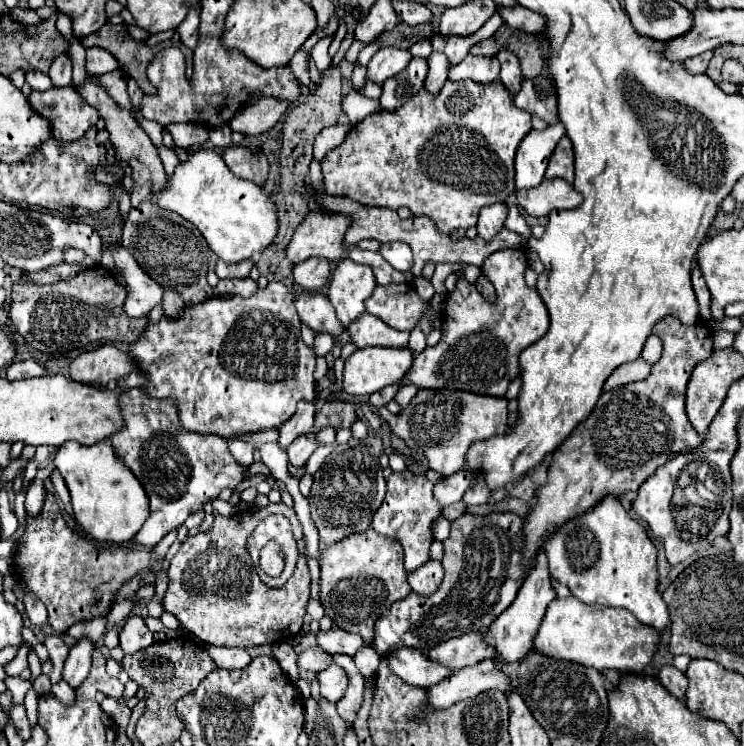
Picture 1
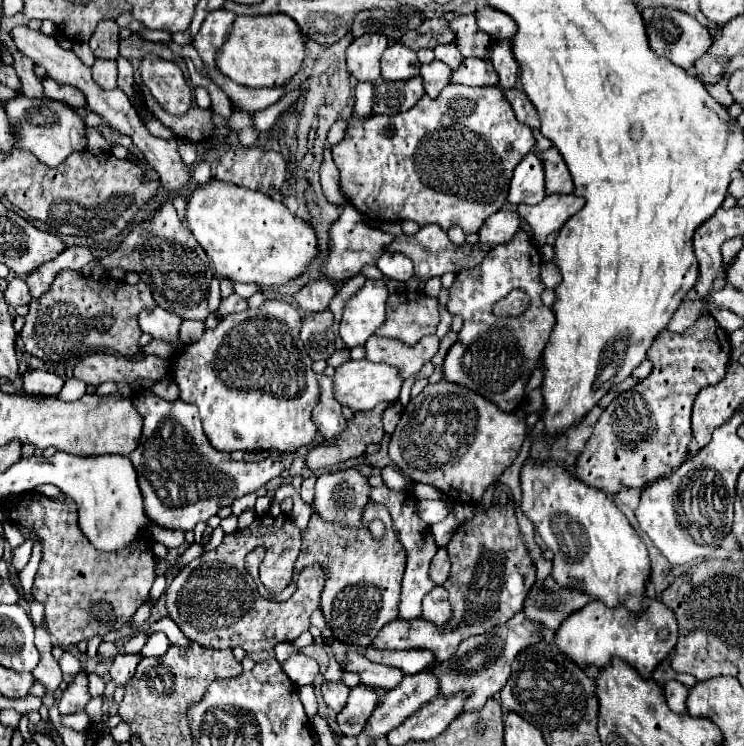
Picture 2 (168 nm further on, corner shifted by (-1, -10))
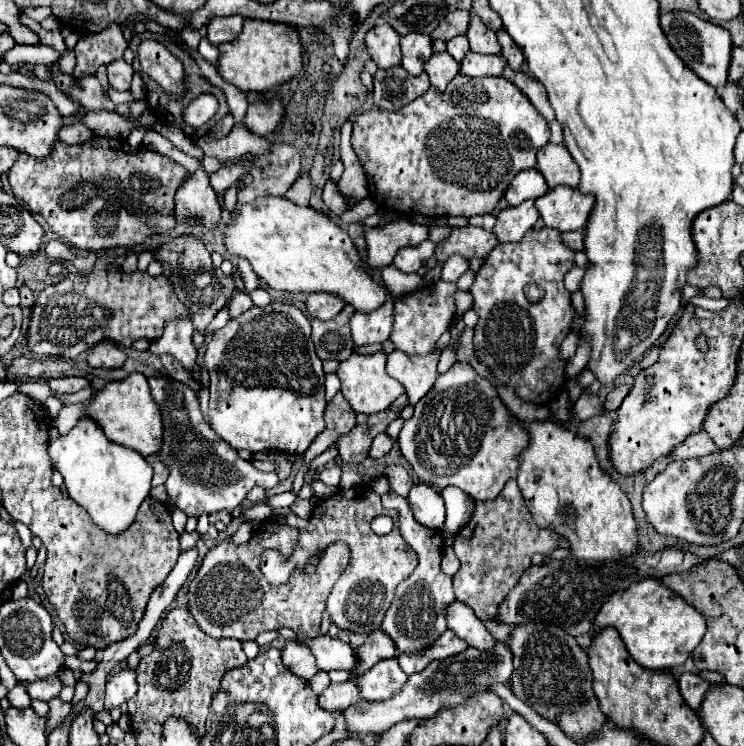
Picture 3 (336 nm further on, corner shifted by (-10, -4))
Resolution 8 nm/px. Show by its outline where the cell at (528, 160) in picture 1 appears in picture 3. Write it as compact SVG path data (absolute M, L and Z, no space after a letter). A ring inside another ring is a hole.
M534 167L528 171L520 171L518 177L506 189L506 201L510 205L520 205L526 199L538 199L548 191L548 183L544 181L542 173Z

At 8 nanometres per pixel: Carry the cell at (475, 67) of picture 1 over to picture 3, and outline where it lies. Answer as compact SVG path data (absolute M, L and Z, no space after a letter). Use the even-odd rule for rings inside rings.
M468 53L460 63L460 73L468 77L492 77L502 75L506 67L506 61L502 55L480 55L480 53Z

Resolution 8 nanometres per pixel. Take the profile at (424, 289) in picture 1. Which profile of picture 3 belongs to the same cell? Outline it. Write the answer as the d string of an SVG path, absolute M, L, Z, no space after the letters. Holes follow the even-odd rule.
M454 255L444 263L442 279L444 281L456 281L466 269L468 269L468 261L464 257L460 257L460 255Z

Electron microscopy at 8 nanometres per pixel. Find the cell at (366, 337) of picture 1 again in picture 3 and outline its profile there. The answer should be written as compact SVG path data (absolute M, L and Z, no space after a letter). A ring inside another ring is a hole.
M434 347L426 355L408 355L400 349L394 349L388 355L386 371L390 377L398 379L406 387L406 393L408 393L412 405L416 405L434 385L434 381L438 377L436 365L438 365L442 351L444 349Z

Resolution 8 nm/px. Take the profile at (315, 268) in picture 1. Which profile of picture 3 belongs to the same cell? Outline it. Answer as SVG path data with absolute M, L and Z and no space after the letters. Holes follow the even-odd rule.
M318 291L318 293L310 293L310 295L308 295L308 301L306 301L308 313L310 313L312 317L322 319L322 321L336 317L336 315L342 311L344 305L346 305L346 303L344 303L342 297L338 297L338 295L334 295L334 293L320 293L320 291Z

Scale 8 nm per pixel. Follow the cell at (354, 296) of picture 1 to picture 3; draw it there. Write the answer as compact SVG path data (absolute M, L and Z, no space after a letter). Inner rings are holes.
M388 297L382 307L370 313L354 311L350 317L350 329L352 339L356 345L368 345L368 343L382 343L388 339L392 325L394 325L394 297Z

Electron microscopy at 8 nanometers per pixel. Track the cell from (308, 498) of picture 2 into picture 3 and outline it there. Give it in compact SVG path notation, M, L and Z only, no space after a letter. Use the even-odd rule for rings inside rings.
M332 465L332 467L326 467L322 473L320 473L320 481L324 481L326 485L332 485L336 487L340 483L340 467L338 465Z

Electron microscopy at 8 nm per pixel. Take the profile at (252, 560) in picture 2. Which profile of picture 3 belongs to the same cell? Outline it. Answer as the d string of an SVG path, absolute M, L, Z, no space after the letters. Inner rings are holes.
M362 485L362 487L352 487L352 489L340 489L336 495L318 501L306 529L300 531L300 545L296 547L292 557L286 561L290 565L284 565L284 559L280 557L278 551L266 549L262 553L260 569L272 585L282 585L288 581L288 575L292 573L292 565L304 573L308 567L308 561L314 555L318 555L324 547L328 547L330 543L336 543L336 541L344 541L350 547L350 563L344 569L344 573L340 575L340 579L336 581L336 585L328 597L326 611L330 613L332 623L338 625L340 629L370 635L372 631L380 629L388 607L392 605L396 587L416 567L416 553L414 553L414 549L410 549L410 545L400 535L398 513L386 511L380 503L380 495L376 495L370 487ZM382 513L388 513L394 519L392 533L388 533L384 537L376 535L370 529L370 521Z

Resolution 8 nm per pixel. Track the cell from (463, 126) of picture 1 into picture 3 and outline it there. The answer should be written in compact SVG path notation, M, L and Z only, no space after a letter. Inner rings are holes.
M456 75L442 93L430 87L424 97L414 99L398 111L368 109L354 117L352 147L368 179L370 199L398 215L424 217L474 217L494 213L512 179L536 165L536 153L550 141L548 123L532 109L520 89L504 77L470 79Z

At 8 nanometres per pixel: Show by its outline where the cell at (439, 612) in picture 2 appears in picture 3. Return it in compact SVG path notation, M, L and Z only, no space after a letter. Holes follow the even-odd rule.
M452 601L446 607L446 623L448 623L448 629L454 631L460 639L464 639L470 647L486 651L496 643L494 637L486 631L484 623L474 615L472 607L460 601Z

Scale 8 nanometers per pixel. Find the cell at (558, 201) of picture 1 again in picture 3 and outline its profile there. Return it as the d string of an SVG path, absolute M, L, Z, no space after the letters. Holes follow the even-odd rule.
M554 187L534 203L546 227L564 233L584 229L594 205L594 195L584 195L572 187Z

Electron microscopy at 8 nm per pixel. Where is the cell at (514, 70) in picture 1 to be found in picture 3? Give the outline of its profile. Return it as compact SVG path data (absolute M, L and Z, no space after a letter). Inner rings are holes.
M500 29L498 31L498 43L502 45L502 55L506 57L508 61L508 67L512 71L520 71L522 69L522 63L524 63L524 55L520 53L518 45L512 41L512 37L508 37L508 31L506 29Z

